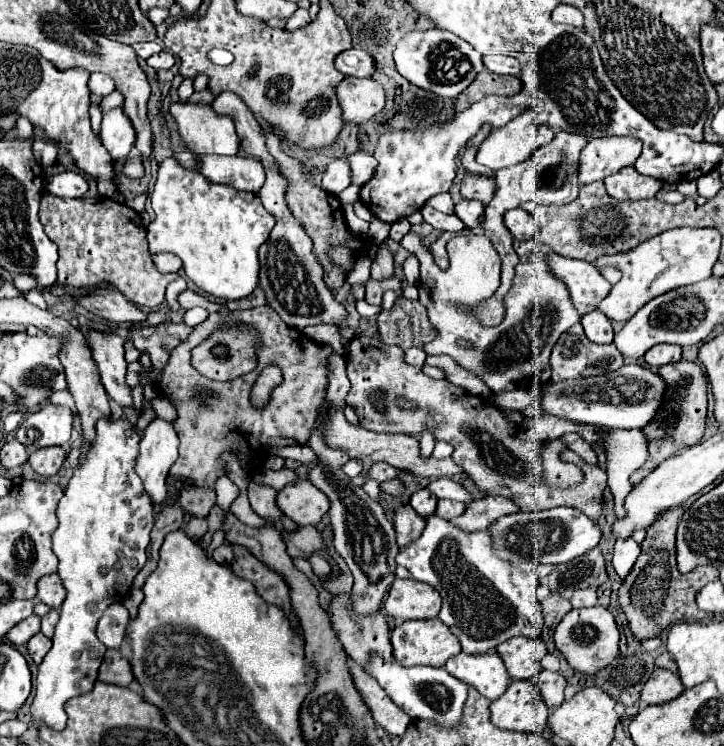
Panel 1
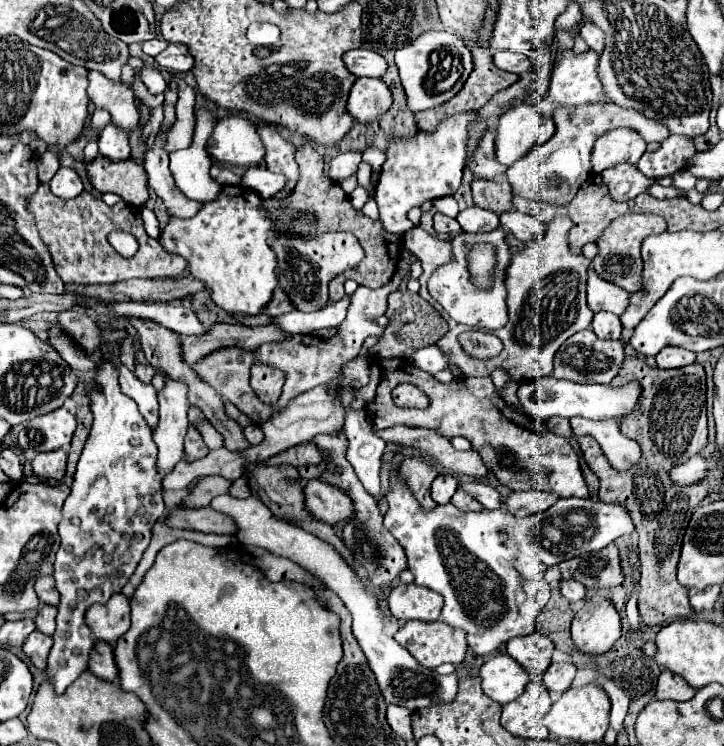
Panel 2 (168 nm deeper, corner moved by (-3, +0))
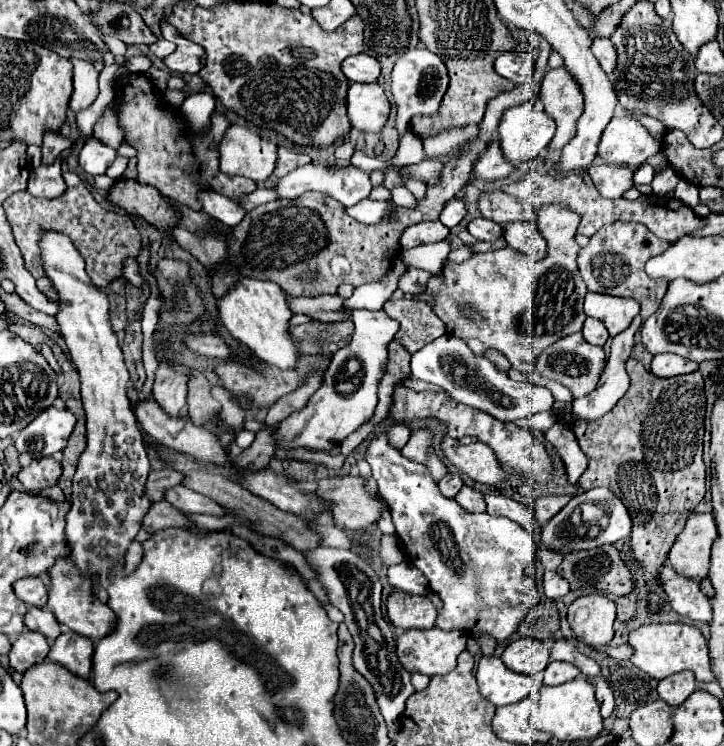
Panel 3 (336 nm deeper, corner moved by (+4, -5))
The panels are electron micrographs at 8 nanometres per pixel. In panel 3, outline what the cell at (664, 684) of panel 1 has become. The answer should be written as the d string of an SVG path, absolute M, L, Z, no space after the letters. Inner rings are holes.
M693 672L673 674L673 676L665 678L665 680L661 680L659 686L657 686L659 698L665 700L671 706L683 704L687 700L687 696L693 694L695 690L697 690L697 680L695 680Z

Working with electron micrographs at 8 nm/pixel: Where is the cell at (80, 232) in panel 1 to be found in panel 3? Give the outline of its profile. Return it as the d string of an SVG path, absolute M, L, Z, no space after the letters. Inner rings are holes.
M63 172L63 180L67 184L67 190L59 198L51 198L51 200L33 198L27 192L17 192L17 194L9 196L3 202L5 216L11 224L15 242L21 248L25 268L31 270L33 276L37 276L37 278L45 276L41 272L41 258L37 256L37 240L41 238L41 232L45 232L43 228L59 228L59 232L69 234L69 238L81 250L81 254L87 262L87 272L91 276L91 282L97 288L103 288L103 286L107 286L109 280L119 276L123 258L139 254L141 234L129 216L121 216L121 214L115 214L115 212L101 208L77 174ZM97 262L99 262L99 266L95 266Z

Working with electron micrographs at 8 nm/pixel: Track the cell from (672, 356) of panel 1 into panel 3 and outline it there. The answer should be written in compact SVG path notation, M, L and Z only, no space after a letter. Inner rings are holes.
M657 354L651 362L651 372L659 378L673 378L673 376L689 374L689 372L695 372L697 368L699 368L697 362L685 360L677 354Z

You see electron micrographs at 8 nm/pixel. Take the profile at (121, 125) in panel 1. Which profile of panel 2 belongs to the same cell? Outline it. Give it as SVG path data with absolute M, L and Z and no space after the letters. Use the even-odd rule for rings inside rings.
M110 123L100 131L100 153L112 161L122 161L130 157L130 143L128 133L116 125Z

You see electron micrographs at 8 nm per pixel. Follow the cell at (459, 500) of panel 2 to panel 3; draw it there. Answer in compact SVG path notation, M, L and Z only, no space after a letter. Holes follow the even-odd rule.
M463 486L459 490L459 494L455 496L455 500L469 512L485 512L485 500L483 500L483 494L469 488L469 486Z

